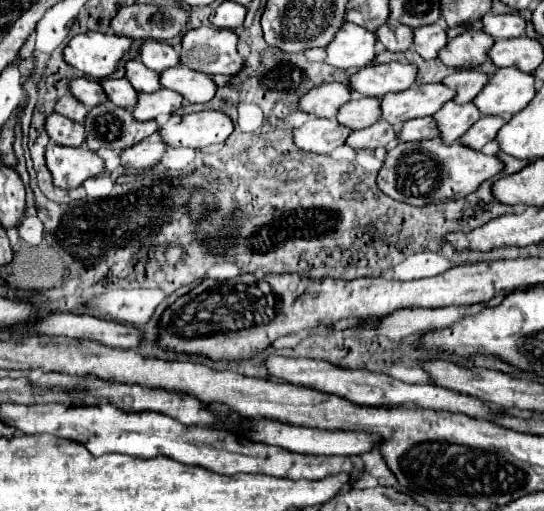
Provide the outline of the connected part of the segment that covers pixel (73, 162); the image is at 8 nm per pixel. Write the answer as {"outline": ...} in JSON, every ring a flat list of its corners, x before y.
{"outline":[[50,143,46,149,46,165,52,173,54,185,62,189,74,189,88,177,102,175,106,171,104,159,88,147,62,147]]}

